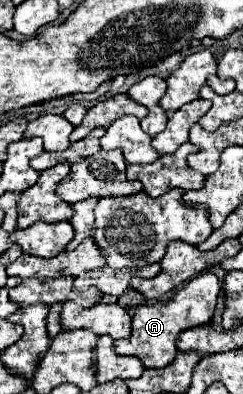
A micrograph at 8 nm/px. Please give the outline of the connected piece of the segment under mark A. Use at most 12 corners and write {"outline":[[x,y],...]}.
{"outline":[[204,271],[172,299],[136,307],[118,355],[162,369],[176,337],[216,309],[218,277]]}

